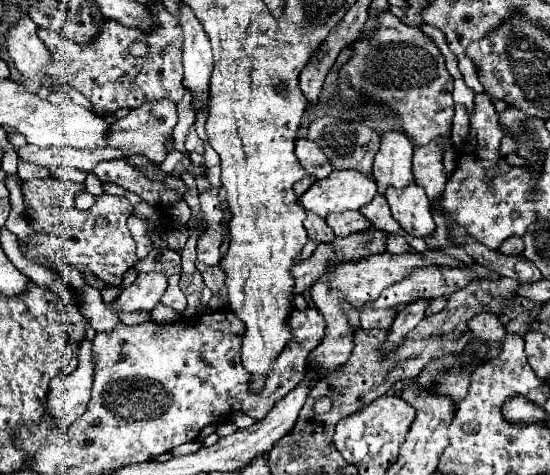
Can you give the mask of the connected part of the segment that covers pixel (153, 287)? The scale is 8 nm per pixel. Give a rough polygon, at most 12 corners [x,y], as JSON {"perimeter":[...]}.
{"perimeter":[[163,273],[137,275],[109,309],[153,311],[165,293]]}

